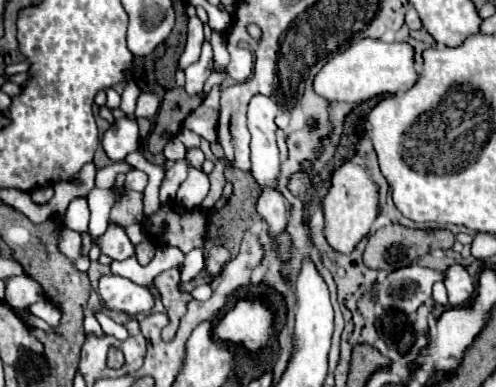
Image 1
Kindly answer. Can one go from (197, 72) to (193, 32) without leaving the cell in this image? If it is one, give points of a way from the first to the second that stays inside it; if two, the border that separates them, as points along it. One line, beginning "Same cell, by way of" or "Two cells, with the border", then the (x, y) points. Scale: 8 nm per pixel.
Two cells, with the border (183, 70), (186, 70), (192, 63), (196, 63), (200, 58), (203, 35)

